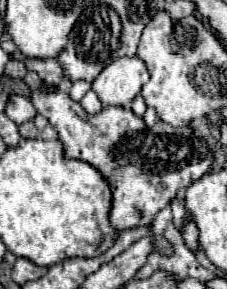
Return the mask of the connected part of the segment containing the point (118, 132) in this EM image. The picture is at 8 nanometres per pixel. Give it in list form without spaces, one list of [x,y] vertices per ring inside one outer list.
[[[27,71],[23,81],[31,89],[33,107],[57,129],[59,141],[65,147],[65,157],[91,163],[109,181],[113,191],[109,219],[119,233],[153,223],[155,215],[177,197],[179,191],[211,169],[211,153],[205,141],[193,135],[191,127],[171,127],[165,121],[157,121],[147,129],[143,119],[135,117],[135,113],[125,107],[107,107],[91,117],[69,93],[59,87],[45,89],[35,71]]]

